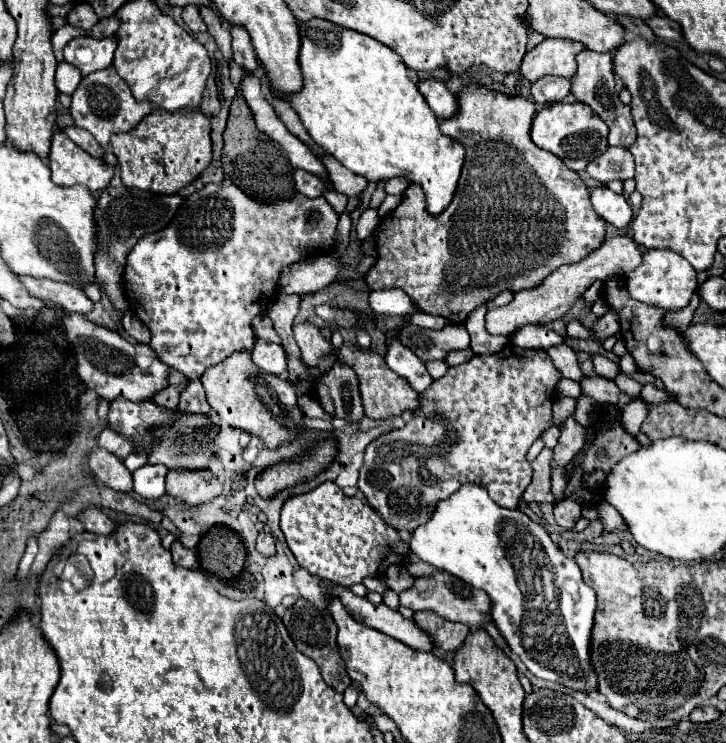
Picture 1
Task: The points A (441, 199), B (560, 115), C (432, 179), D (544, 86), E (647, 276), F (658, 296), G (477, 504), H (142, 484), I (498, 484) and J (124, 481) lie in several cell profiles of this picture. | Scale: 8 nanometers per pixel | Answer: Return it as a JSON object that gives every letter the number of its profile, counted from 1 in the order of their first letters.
{"A":1,"B":2,"C":1,"D":3,"E":4,"F":4,"G":5,"H":6,"I":7,"J":8}

